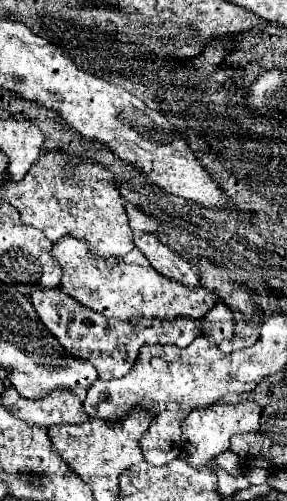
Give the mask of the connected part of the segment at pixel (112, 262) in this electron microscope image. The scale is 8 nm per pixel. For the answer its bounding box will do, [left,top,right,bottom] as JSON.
[52,236,218,320]

